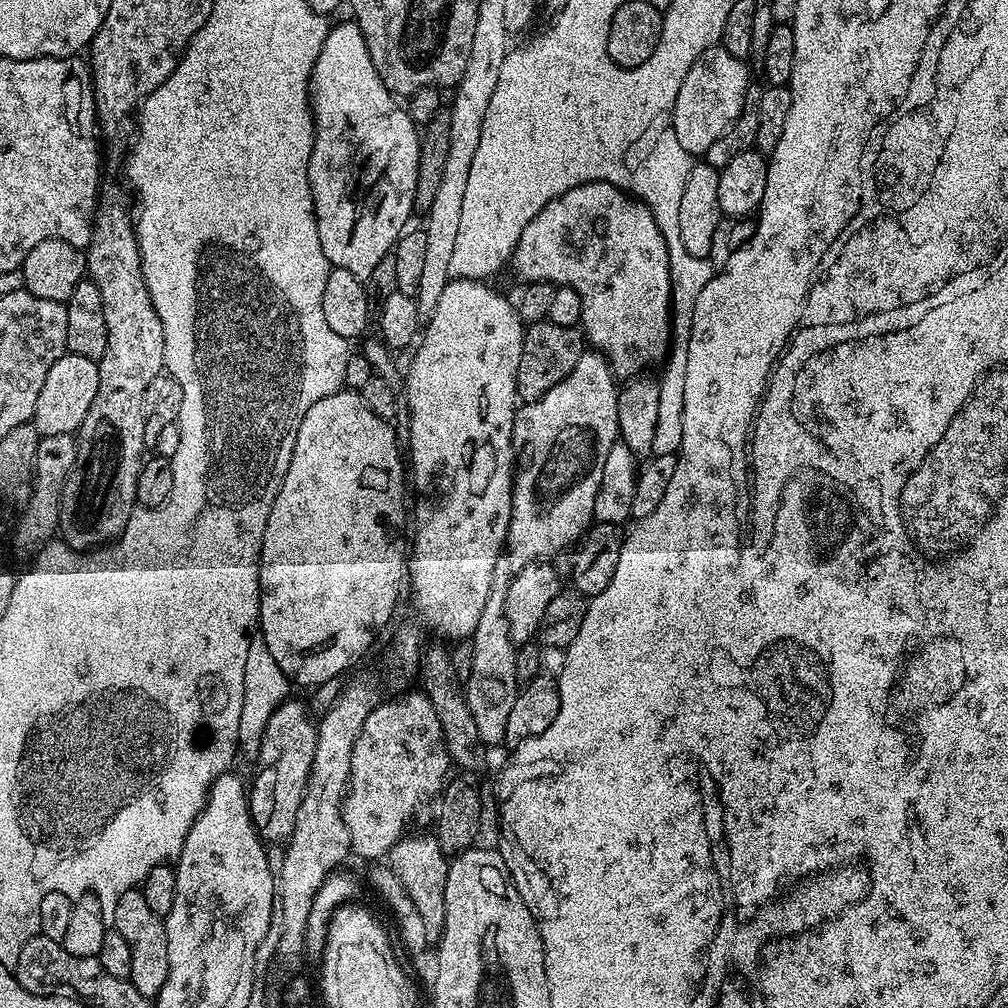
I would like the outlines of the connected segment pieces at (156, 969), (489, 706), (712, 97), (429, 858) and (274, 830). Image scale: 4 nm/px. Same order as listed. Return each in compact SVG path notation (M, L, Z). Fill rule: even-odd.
M139 887L132 888L122 898L118 898L118 906L114 906L114 914L110 924L121 935L128 947L127 979L131 980L138 994L154 998L166 986L166 974L170 974L170 954L166 942L164 920L150 910L143 891Z
M498 578L492 583L490 598L486 598L486 606L482 606L482 615L478 617L478 626L474 626L470 641L473 648L473 666L467 683L463 685L463 694L470 714L473 715L474 724L477 726L477 733L488 746L500 744L506 734L506 718L510 718L510 709L514 707L514 698L518 691L518 681L516 679L516 654L517 645L512 643L508 633L508 623L504 615L506 614L506 598L508 590L508 580Z
M717 46L705 50L694 62L694 66L687 69L688 73L674 102L672 125L674 134L678 134L678 142L682 142L682 150L689 152L692 157L703 157L704 152L710 150L710 146L714 146L714 142L718 142L718 138L722 138L722 134L726 134L726 130L738 118L750 83L748 66L745 61L734 58L734 54L730 54L722 46Z
M405 835L394 845L386 860L394 874L398 874L402 886L406 886L410 902L414 902L418 915L422 917L422 923L426 925L429 941L439 941L446 922L446 874L450 860L444 855L442 846L438 846L435 835Z
M293 698L286 699L270 717L261 750L254 757L256 777L246 792L252 825L265 841L287 841L294 830L316 749L316 729L317 725L313 721L311 724L304 713L303 702Z

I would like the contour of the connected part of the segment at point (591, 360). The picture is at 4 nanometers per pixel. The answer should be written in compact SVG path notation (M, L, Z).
M586 350L558 386L550 386L542 398L517 407L512 442L518 446L518 471L512 485L512 517L506 541L507 555L512 555L516 566L551 561L556 558L552 556L568 547L571 549L593 523L594 498L598 494L598 482L602 482L602 466L620 434L617 391L618 380L607 360L595 350Z

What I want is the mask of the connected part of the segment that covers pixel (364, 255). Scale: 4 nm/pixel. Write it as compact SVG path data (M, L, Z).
M348 22L348 24L333 23L329 27L328 37L324 39L322 50L312 67L310 103L312 106L312 122L316 125L316 133L314 134L314 146L308 163L308 181L310 182L310 194L312 195L312 205L316 215L316 225L318 226L318 242L322 242L322 254L326 254L328 263L332 268L350 270L350 274L354 274L358 279L365 281L370 278L374 266L378 266L378 262L382 262L382 258L389 256L395 249L397 240L405 231L406 225L404 223L407 222L408 215L413 215L416 183L418 182L418 162L420 161L418 125L409 118L407 107L402 106L401 101L382 82L378 70L374 70L370 50L366 50L366 38L362 38L362 30L354 22Z

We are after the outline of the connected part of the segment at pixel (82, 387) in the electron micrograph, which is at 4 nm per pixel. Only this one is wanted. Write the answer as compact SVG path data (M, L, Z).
M68 352L46 374L46 382L36 389L36 405L31 424L40 431L41 436L50 434L75 434L79 432L86 414L90 410L90 402L94 402L94 394L98 394L98 374L100 365L90 358L82 358L78 354Z

